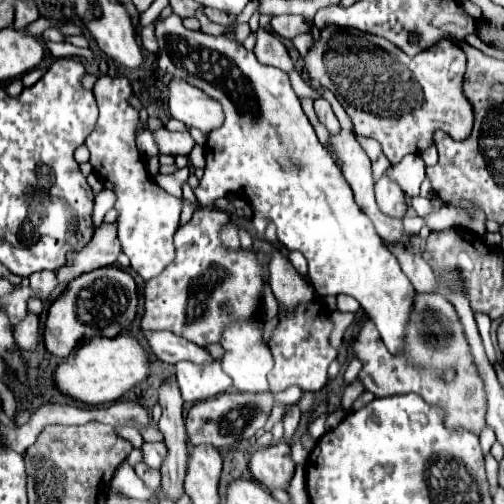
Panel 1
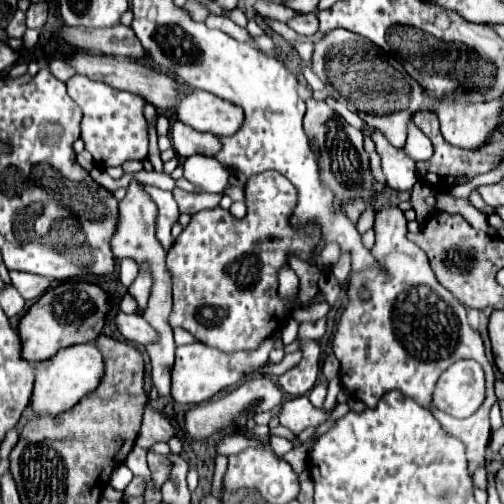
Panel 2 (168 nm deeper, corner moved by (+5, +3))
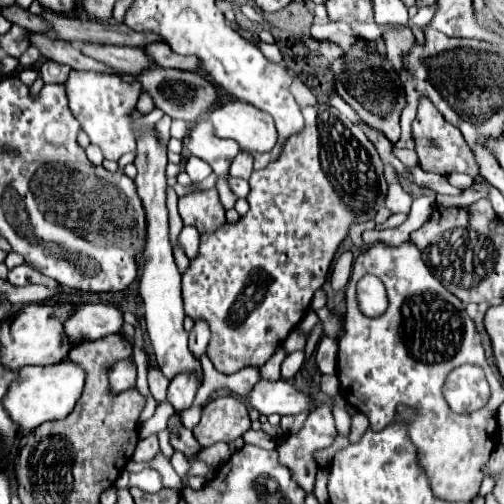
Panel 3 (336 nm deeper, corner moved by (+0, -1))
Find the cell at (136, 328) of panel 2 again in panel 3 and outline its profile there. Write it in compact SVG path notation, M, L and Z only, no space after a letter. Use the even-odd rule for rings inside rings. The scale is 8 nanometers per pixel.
M73 303L73 313L65 319L65 333L71 341L95 341L123 327L123 315L105 303Z

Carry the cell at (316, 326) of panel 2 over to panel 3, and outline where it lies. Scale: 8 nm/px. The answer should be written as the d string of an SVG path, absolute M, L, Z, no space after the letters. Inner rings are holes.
M301 351L301 353L291 353L291 355L287 355L285 361L281 363L281 377L283 377L285 381L293 379L293 377L297 375L297 371L301 369L301 365L303 365L303 351Z

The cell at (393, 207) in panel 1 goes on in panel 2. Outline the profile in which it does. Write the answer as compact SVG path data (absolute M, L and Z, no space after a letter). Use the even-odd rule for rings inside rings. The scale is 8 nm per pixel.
M390 203L382 205L380 211L376 213L376 221L374 221L374 231L376 231L376 243L372 247L374 257L378 259L378 263L386 269L386 273L374 273L370 269L370 273L360 273L358 277L350 277L348 283L348 307L342 313L338 331L334 335L332 347L334 347L334 355L340 361L340 381L342 387L354 397L364 401L368 407L374 407L378 403L378 399L392 391L398 389L402 393L406 393L408 397L412 397L418 405L434 411L434 417L440 421L442 429L446 429L446 433L452 433L454 437L458 437L464 445L466 445L466 453L468 453L468 461L470 461L470 471L474 471L480 463L484 463L484 451L486 445L490 441L490 421L488 421L488 413L490 407L496 403L496 395L494 395L494 367L490 365L490 361L484 355L484 345L478 333L472 331L472 327L466 321L466 309L458 303L458 299L442 289L442 285L438 285L428 257L426 253L422 253L422 249L418 249L418 245L414 245L412 241L406 239L406 217L402 213L400 207L394 207ZM362 287L370 293L370 299L362 299L360 291ZM460 359L474 359L482 365L484 373L486 373L486 399L480 405L480 409L466 417L466 419L456 419L450 417L448 413L440 411L434 405L434 387L438 377L456 361Z

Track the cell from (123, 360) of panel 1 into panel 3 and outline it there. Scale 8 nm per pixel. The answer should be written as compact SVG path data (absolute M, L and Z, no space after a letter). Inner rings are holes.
M69 361L47 367L23 367L17 371L17 379L9 385L7 395L3 397L3 409L19 429L35 429L45 421L67 417L83 391L83 383L83 369L79 369L79 365L71 365Z

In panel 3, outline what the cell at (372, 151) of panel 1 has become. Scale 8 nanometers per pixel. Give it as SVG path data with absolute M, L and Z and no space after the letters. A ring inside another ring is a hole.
M387 165L384 169L384 175L387 177L388 191L385 198L385 205L392 214L405 213L408 214L411 208L411 199L409 195L403 191L398 180L398 174L391 165Z

